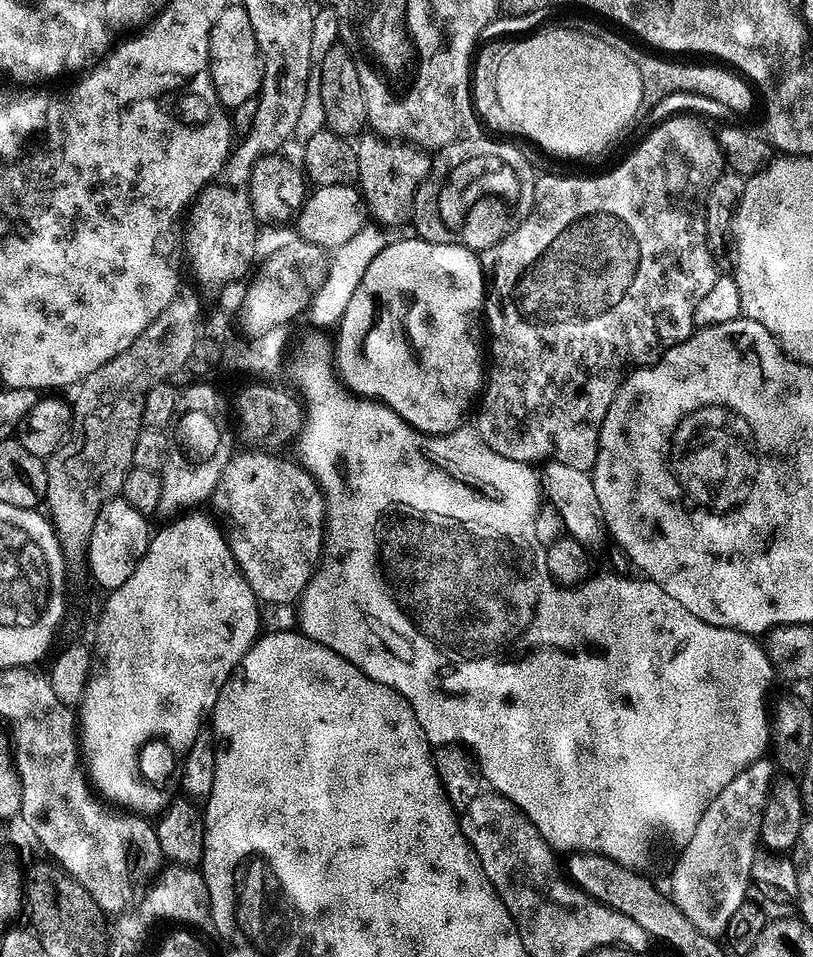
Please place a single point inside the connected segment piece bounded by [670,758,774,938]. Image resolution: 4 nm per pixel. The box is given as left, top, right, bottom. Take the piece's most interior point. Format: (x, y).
(711, 878)

